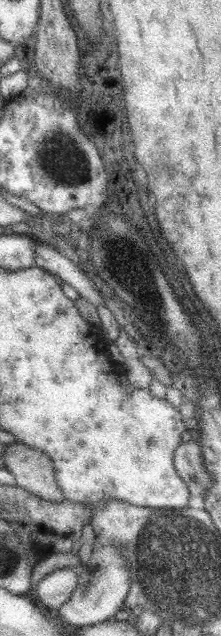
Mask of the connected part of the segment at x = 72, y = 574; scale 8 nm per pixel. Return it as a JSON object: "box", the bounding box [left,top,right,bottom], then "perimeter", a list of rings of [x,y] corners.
{"box":[32,567,80,613],"perimeter":[[[75,567],[60,568],[46,575],[32,590],[33,597],[56,613],[70,601],[78,587],[80,570]]]}

